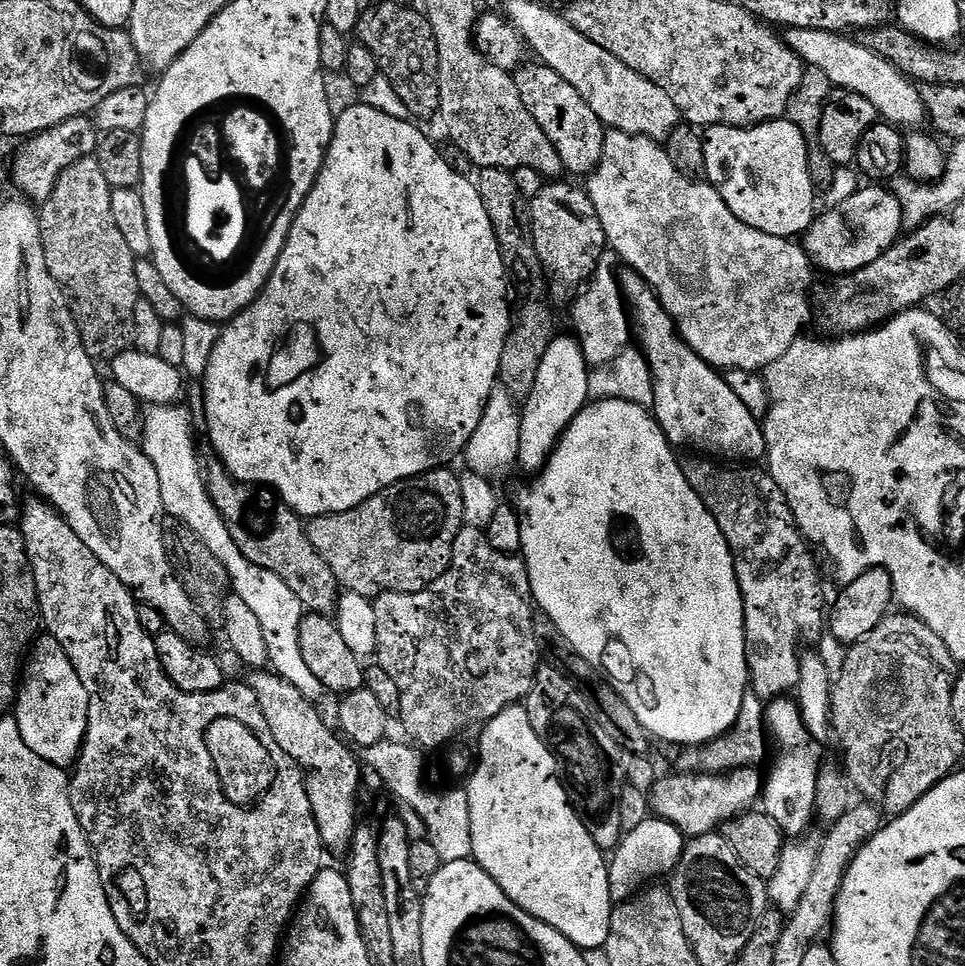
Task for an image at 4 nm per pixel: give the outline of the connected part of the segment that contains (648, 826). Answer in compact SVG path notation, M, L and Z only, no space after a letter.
M650 818L646 822L642 822L642 826L638 826L638 830L625 832L620 838L619 846L611 853L608 860L608 881L610 882L610 894L613 901L623 902L631 899L645 886L651 885L655 881L652 880L655 876L667 877L678 866L685 845L686 837L684 833L678 830L678 826L659 818Z

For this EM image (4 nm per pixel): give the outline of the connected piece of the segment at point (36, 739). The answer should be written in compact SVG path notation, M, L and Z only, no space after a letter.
M41 635L31 645L18 684L14 718L18 722L22 742L26 742L26 746L30 746L38 758L51 764L68 766L80 755L80 747L84 744L84 735L88 729L86 686L82 686L78 670L74 670L70 658L66 658L66 650L62 650L53 636Z

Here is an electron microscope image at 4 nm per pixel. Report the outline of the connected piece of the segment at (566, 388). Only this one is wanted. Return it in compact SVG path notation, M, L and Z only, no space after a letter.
M557 335L550 342L550 346L546 346L546 354L542 354L542 366L538 366L538 378L534 378L534 386L519 409L520 429L516 464L524 472L539 474L542 471L544 464L551 458L556 443L560 441L560 436L589 403L590 365L584 357L580 341L575 335L567 335Z

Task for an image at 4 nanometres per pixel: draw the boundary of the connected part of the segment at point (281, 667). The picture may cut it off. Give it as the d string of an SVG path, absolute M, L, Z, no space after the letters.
M154 404L143 413L142 450L150 458L154 470L158 470L158 486L162 490L165 513L199 536L206 550L210 550L210 554L222 562L231 591L240 596L250 610L254 610L262 626L271 671L297 688L303 696L315 697L315 692L321 691L322 685L310 670L306 658L302 658L300 645L300 623L305 618L306 609L302 602L298 602L294 590L290 590L290 586L286 586L278 574L270 574L270 570L254 566L254 562L250 562L250 558L246 558L246 554L234 546L234 538L230 538L230 530L226 530L226 522L222 522L204 482L202 464L200 468L196 444L192 441L192 420L187 410L180 407L176 404Z

